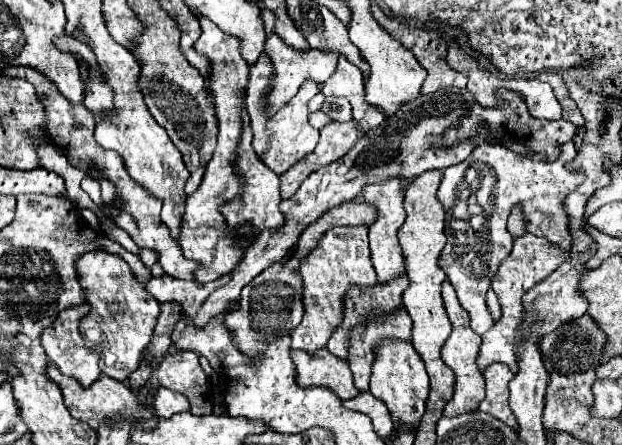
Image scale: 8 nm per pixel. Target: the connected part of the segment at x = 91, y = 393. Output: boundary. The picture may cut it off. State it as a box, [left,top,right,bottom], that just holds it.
[46,364,156,428]

